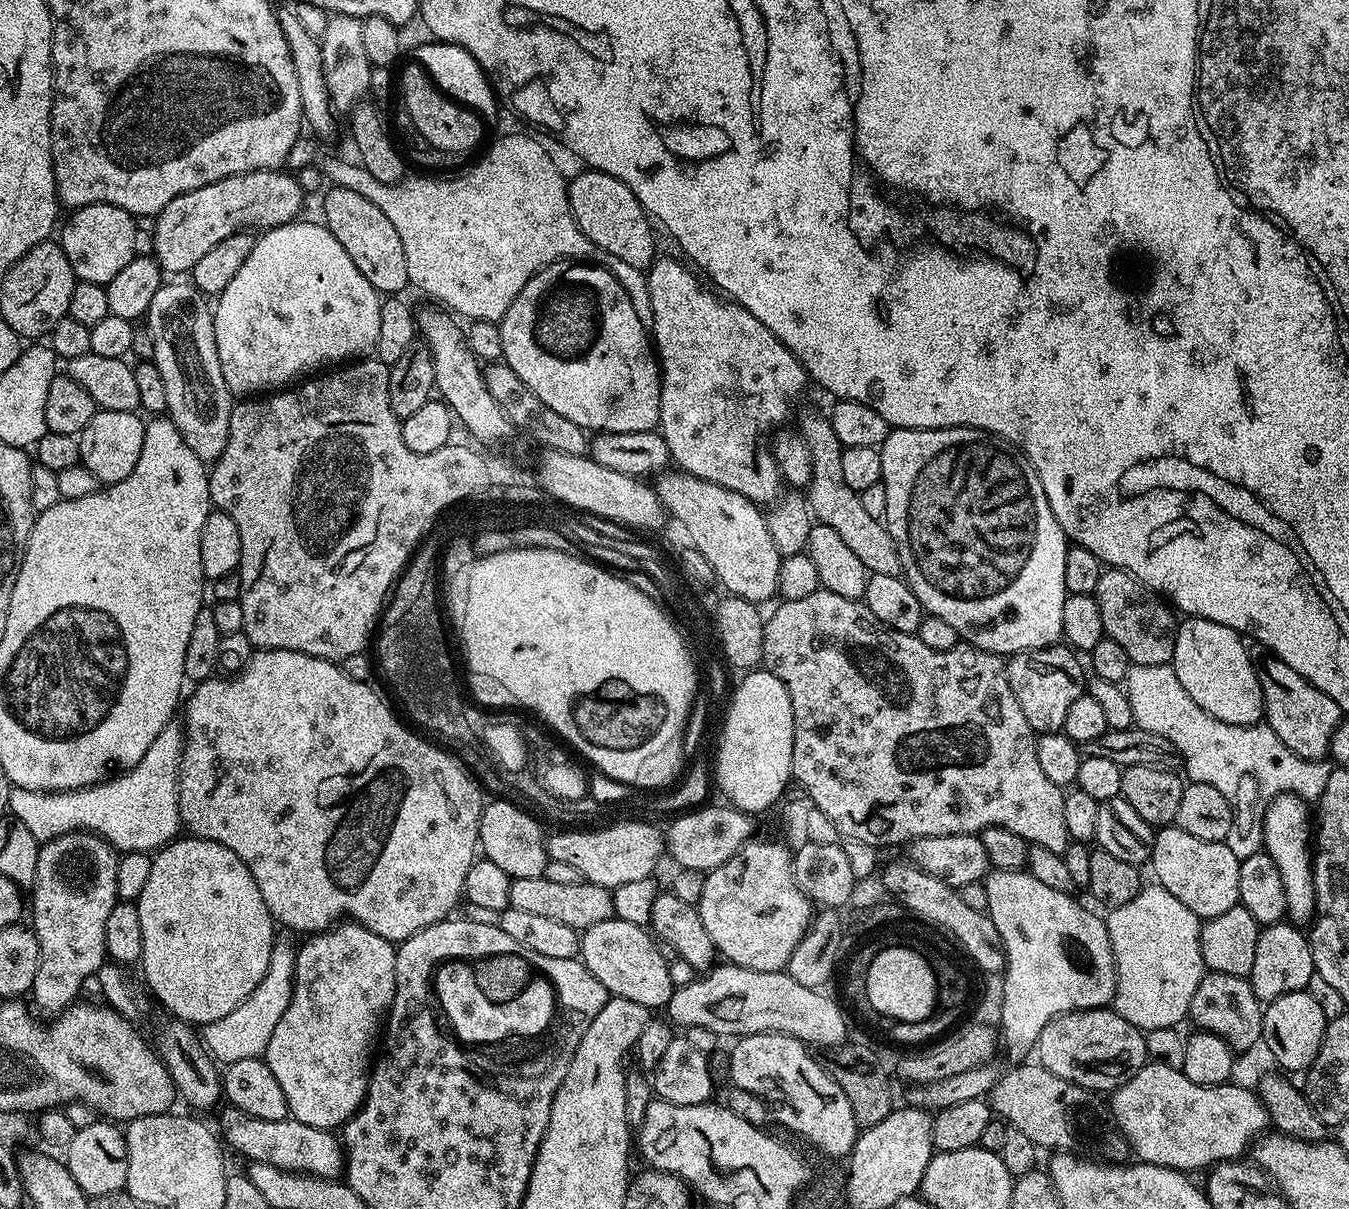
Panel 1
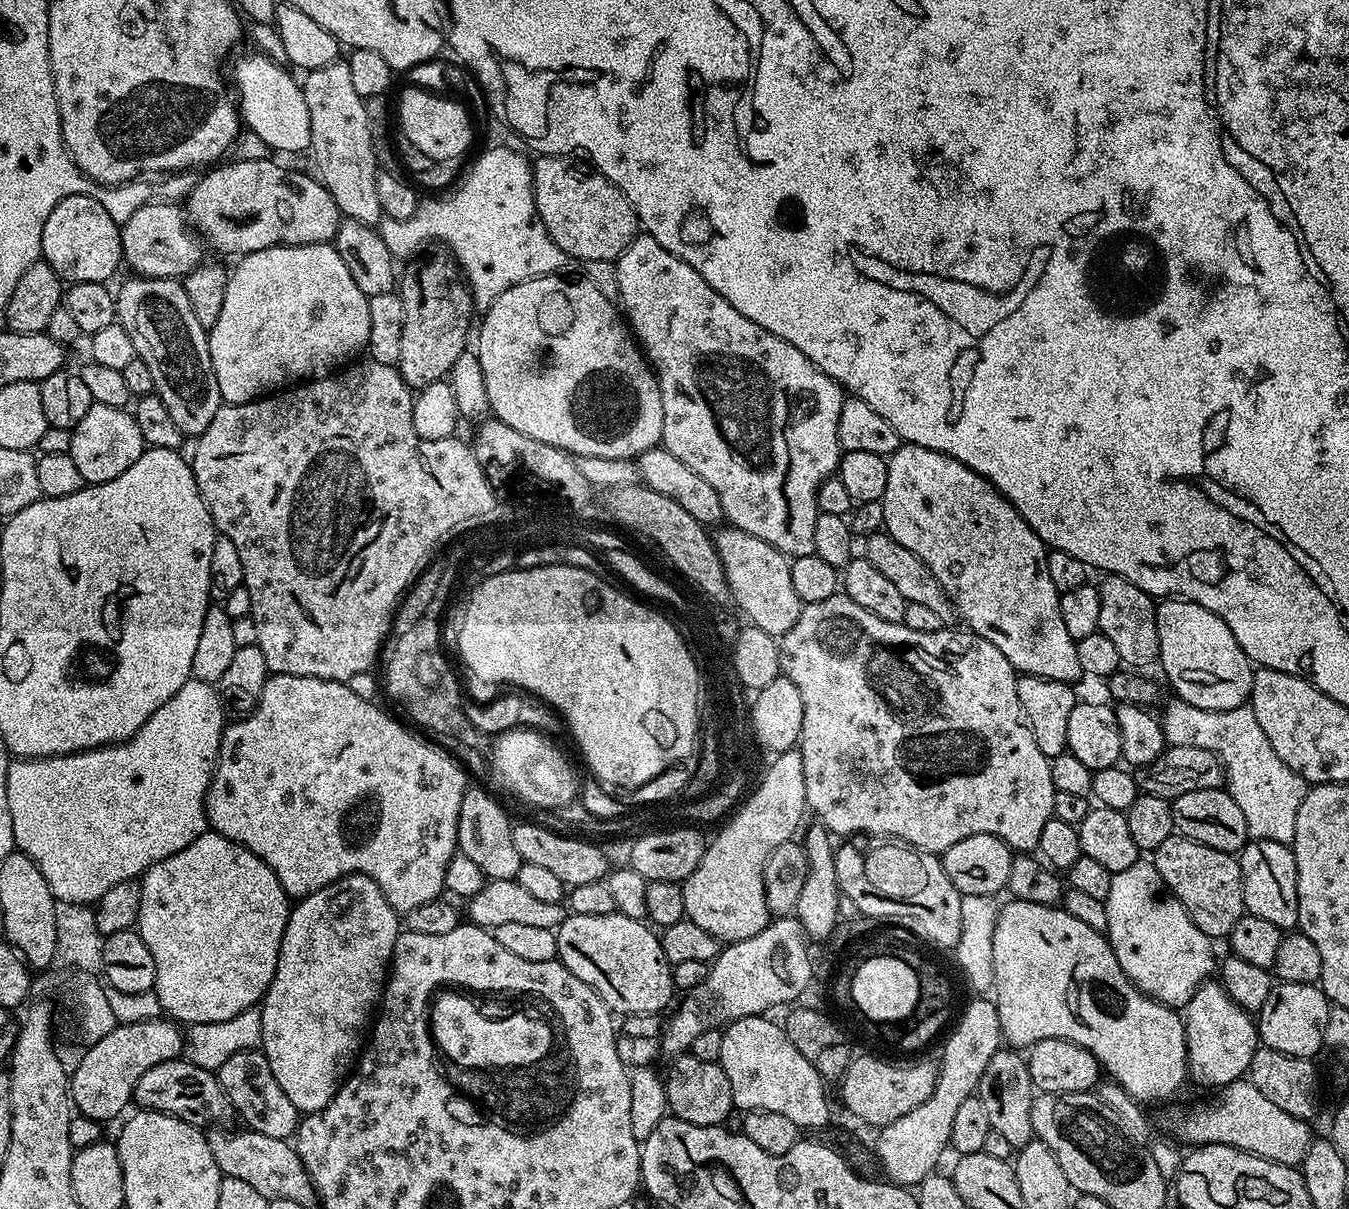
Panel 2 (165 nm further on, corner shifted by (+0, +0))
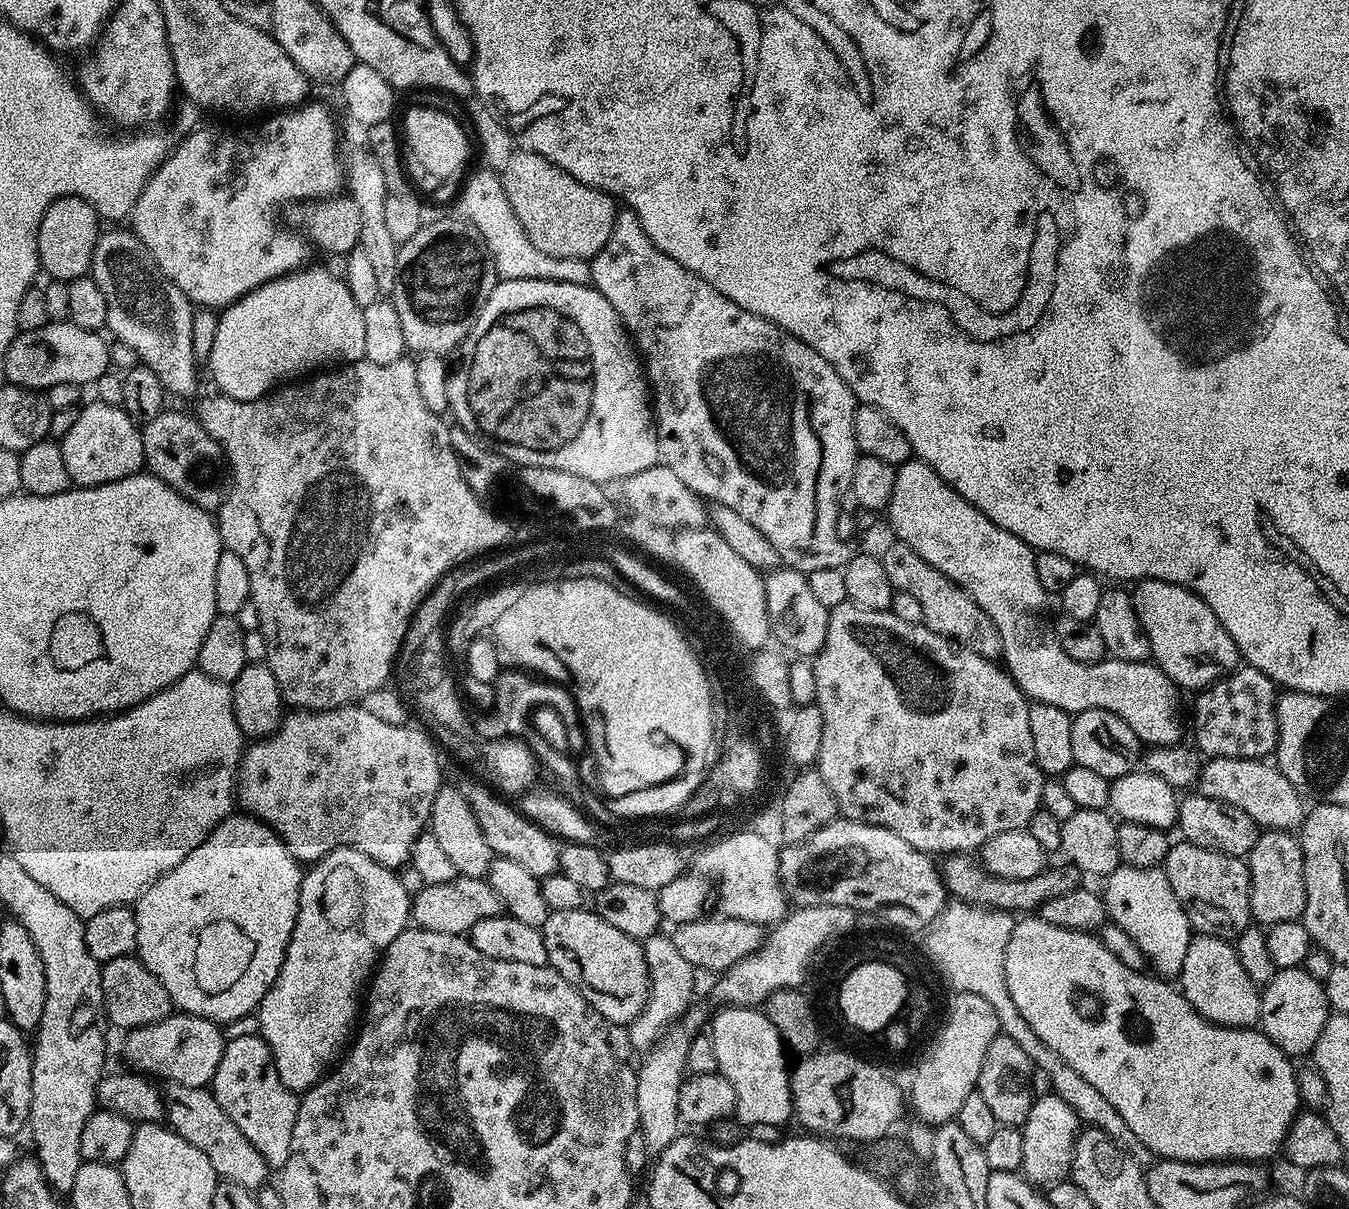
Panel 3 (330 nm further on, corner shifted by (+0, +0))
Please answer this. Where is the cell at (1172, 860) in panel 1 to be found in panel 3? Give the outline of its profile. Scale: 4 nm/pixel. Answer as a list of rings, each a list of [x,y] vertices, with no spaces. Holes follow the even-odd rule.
[[[1187,842],[1179,843],[1169,847],[1162,865],[1166,878],[1170,878],[1174,898],[1178,898],[1182,910],[1186,910],[1188,921],[1197,933],[1235,941],[1242,930],[1253,923],[1247,863],[1238,856],[1227,856]]]

